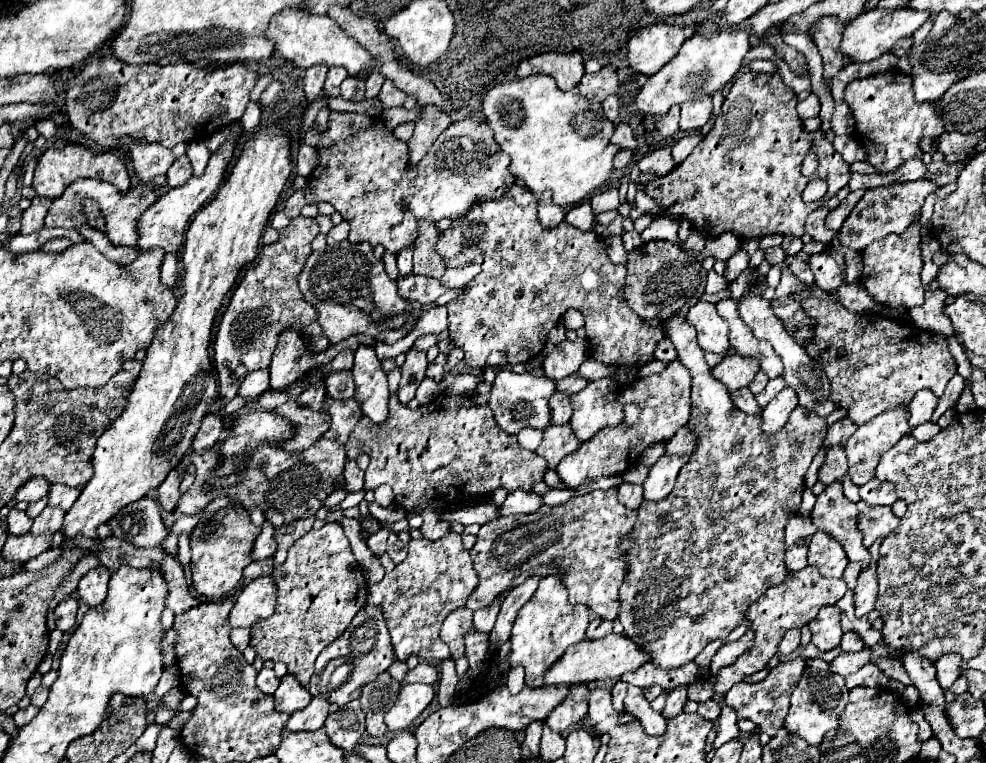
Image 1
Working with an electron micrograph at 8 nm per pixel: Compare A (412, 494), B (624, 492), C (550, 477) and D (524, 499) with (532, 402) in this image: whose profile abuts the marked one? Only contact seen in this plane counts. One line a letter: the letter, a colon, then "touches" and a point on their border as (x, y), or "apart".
A: touches (496, 423)
B: apart
C: apart
D: apart

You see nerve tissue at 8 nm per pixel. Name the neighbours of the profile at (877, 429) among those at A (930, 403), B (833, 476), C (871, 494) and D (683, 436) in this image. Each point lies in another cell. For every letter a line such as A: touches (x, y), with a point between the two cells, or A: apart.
A: touches (908, 417)
B: touches (846, 458)
C: touches (867, 482)
D: apart

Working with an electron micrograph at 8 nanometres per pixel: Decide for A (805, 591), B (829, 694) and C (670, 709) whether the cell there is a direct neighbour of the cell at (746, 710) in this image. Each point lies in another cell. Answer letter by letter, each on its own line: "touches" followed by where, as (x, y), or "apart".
A: touches (732, 685)
B: touches (792, 691)
C: apart

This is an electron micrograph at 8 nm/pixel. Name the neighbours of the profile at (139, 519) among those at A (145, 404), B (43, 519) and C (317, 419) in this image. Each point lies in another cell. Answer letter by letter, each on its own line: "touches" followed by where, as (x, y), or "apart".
A: touches (131, 503)
B: apart
C: apart

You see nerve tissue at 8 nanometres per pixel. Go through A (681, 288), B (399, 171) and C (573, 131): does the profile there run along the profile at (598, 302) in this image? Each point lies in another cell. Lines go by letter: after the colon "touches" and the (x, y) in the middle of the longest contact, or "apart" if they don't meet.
A: touches (625, 300)
B: touches (478, 203)
C: touches (527, 188)

